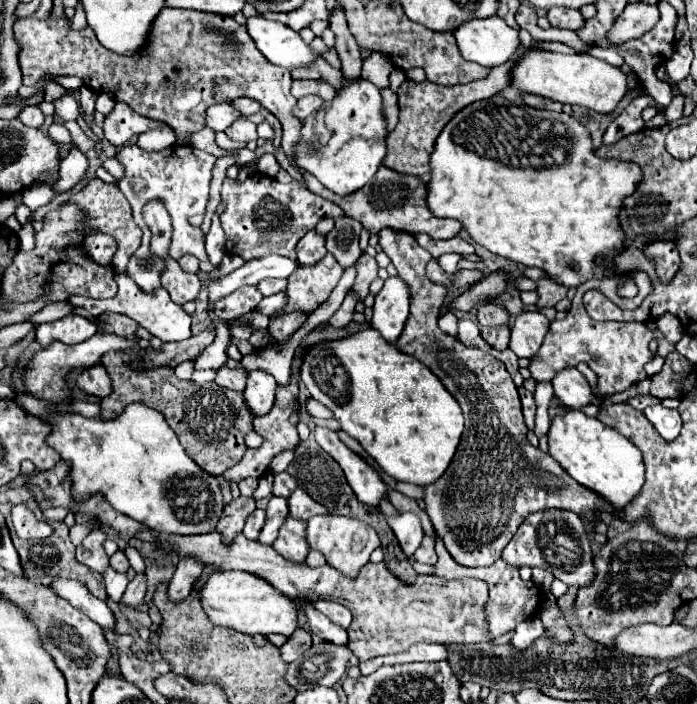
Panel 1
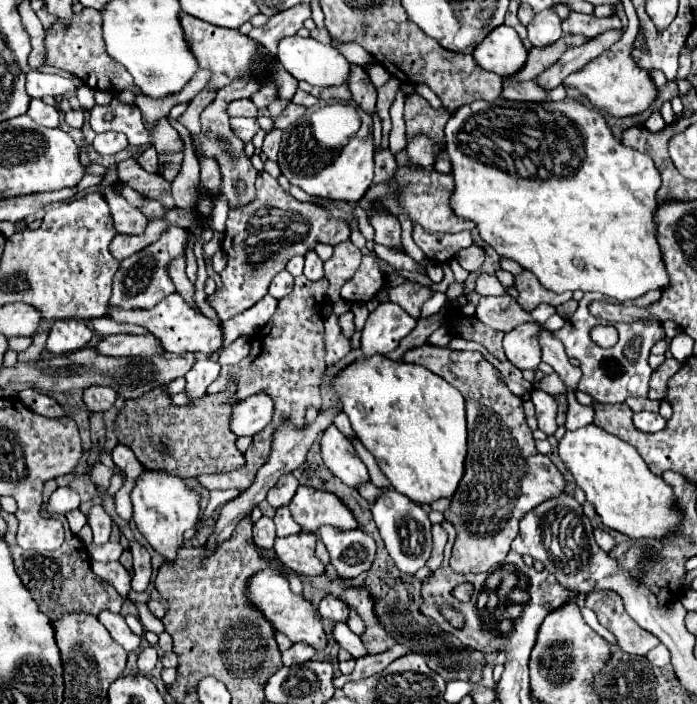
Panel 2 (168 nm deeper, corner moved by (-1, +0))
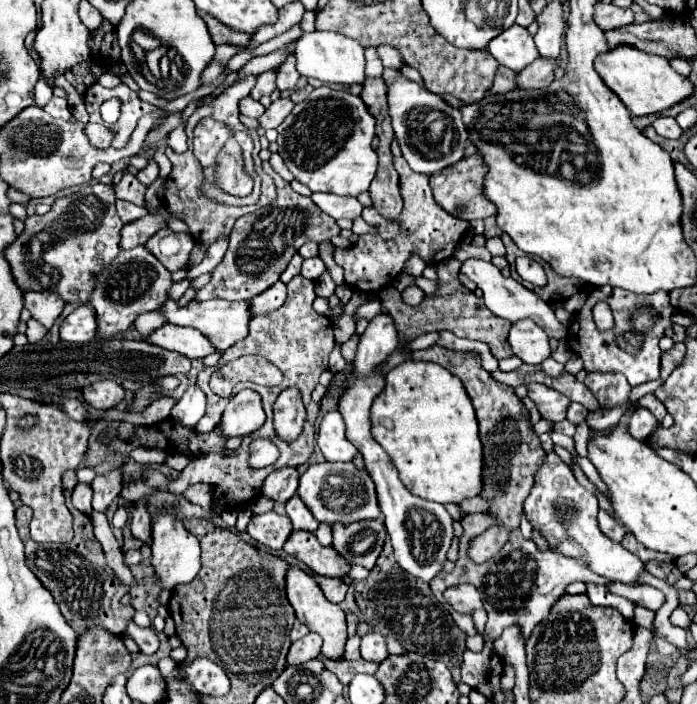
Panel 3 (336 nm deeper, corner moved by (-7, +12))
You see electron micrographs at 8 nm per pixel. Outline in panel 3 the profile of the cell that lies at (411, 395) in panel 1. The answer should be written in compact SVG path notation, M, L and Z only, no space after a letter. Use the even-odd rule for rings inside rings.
M406 362L406 366L396 366L394 370L390 370L386 374L386 388L384 392L374 400L372 404L372 436L376 438L376 442L390 454L394 466L400 472L400 480L404 482L404 486L430 502L438 502L438 504L460 504L466 498L474 498L482 492L482 442L478 438L478 420L474 416L474 408L472 402L468 400L468 394L464 392L464 386L460 384L460 380L456 380L456 376L452 376L450 372L446 372L446 368L440 368L438 364L432 362Z

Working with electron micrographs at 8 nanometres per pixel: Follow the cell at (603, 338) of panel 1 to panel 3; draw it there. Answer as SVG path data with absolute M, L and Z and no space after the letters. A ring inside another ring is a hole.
M600 286L594 288L584 304L584 308L576 314L568 328L568 344L570 348L584 360L584 368L588 372L620 372L626 376L628 384L634 388L638 384L658 380L660 378L660 348L658 340L664 336L664 328L672 326L672 304L668 292L654 292L654 294L632 294L622 288ZM596 302L608 302L614 328L612 330L598 330L592 320L592 308ZM642 304L642 316L632 320L632 312L638 310Z

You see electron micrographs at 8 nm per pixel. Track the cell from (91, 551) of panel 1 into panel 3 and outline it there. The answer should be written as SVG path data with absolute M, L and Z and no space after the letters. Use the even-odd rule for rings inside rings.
M114 468L114 470L108 470L106 474L100 474L100 476L96 476L92 480L92 488L94 488L92 508L94 510L106 512L106 508L110 506L110 502L120 496L122 478L124 478L122 468Z

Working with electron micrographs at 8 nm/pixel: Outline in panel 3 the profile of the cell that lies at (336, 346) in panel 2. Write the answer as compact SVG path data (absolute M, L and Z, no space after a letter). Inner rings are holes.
M336 344L334 352L330 354L330 372L332 372L332 374L338 374L338 372L342 372L344 368L346 368L346 362L344 362L344 358L340 356L340 344Z

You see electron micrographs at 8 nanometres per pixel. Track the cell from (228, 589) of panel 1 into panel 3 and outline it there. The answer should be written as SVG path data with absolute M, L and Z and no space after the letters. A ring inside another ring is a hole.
M290 566L288 576L286 576L286 596L292 604L292 608L296 610L296 616L300 622L304 622L312 632L320 634L324 638L324 646L322 646L322 654L330 660L342 660L344 658L344 646L348 640L346 634L346 618L344 618L344 610L336 604L332 604L322 592L320 586L312 580L310 574L306 574L304 570L300 570L298 566Z

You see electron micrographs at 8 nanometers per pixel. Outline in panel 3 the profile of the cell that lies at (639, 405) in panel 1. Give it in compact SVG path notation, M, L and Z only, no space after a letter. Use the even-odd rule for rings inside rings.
M646 394L646 396L640 400L640 406L648 408L648 410L654 414L654 418L656 418L658 422L662 422L662 408L664 408L664 406L656 400L654 394Z

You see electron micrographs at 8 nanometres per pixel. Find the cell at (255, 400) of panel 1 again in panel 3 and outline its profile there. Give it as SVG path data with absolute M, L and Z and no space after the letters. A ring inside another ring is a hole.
M240 390L226 406L220 420L220 436L234 438L246 436L258 430L266 420L262 400L252 390Z

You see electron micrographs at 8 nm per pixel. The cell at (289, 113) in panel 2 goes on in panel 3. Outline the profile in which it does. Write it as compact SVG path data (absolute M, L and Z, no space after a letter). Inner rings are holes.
M282 96L282 98L274 100L274 102L266 108L266 112L258 118L260 128L264 128L264 130L268 130L268 128L278 128L278 124L282 124L282 120L292 112L292 108L294 108L294 104L292 104L292 100L290 100L288 96Z

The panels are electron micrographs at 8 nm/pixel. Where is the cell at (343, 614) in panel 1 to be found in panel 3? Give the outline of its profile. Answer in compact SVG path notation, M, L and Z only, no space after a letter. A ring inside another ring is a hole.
M314 576L314 580L318 582L318 586L322 588L324 596L334 602L334 604L340 604L346 596L346 590L348 590L348 584L344 580L338 580L338 578L326 578L326 576Z

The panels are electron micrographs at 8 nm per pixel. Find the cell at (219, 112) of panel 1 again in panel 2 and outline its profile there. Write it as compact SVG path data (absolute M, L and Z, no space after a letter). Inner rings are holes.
M234 100L226 108L228 116L256 116L258 108L250 100Z

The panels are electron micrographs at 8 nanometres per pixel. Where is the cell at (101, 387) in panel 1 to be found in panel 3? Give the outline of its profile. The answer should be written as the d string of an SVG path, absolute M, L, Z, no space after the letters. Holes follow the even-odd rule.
M100 380L100 382L94 382L94 384L82 388L84 402L90 404L92 408L100 408L100 410L114 408L116 404L120 404L124 400L124 394L126 394L124 388L112 380Z

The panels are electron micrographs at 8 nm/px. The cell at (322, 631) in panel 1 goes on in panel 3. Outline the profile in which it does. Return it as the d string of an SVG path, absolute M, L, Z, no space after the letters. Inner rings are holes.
M370 632L370 634L362 636L360 656L362 656L364 660L368 660L368 662L378 662L378 664L380 664L380 662L384 662L384 660L390 658L390 652L388 652L388 648L386 648L384 638L382 638L380 634Z

